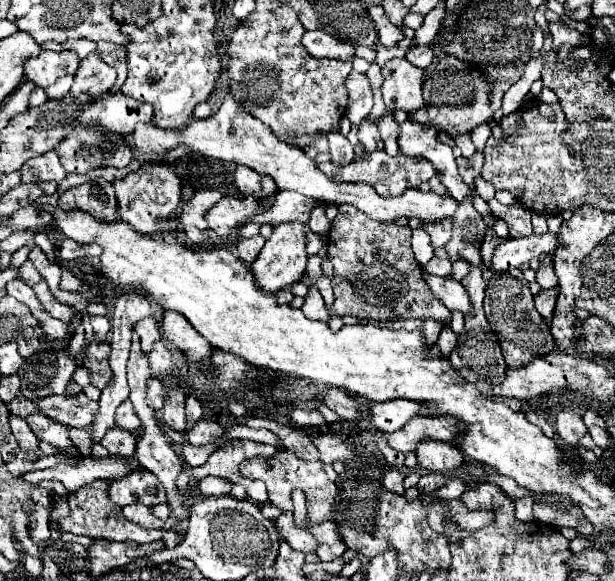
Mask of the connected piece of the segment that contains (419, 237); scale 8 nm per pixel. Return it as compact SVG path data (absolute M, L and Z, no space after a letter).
M423 230L413 232L413 252L421 266L425 266L433 258L433 246L429 244L429 234L425 234Z

